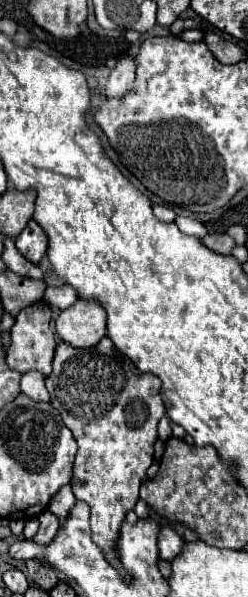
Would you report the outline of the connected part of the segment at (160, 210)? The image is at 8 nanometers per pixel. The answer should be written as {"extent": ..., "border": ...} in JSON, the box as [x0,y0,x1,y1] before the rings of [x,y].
{"extent":[153,205,177,221],"border":[[[153,205],[153,213],[159,221],[175,221],[177,213],[169,205]]]}

